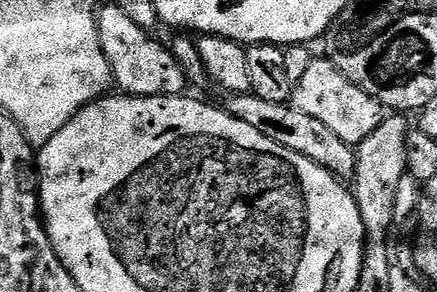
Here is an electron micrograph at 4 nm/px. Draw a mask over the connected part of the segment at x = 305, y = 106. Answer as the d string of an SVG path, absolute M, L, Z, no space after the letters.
M324 56L314 57L307 72L296 79L291 105L299 108L299 112L307 112L307 116L315 116L315 120L327 124L339 140L350 144L367 140L367 136L379 128L383 117L381 102L347 80L347 76L343 76L343 72L334 68Z

